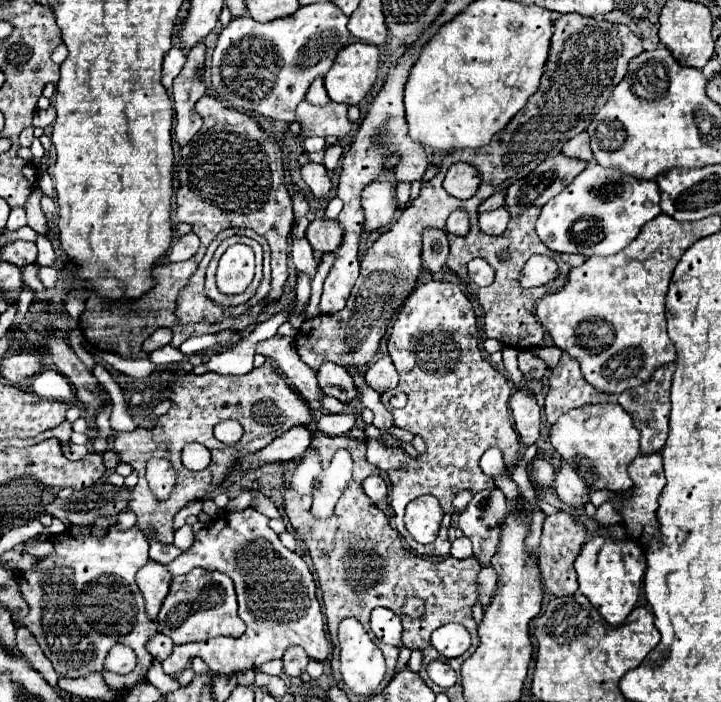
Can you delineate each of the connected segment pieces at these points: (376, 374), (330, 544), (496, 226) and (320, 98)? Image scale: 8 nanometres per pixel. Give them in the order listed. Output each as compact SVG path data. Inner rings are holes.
M388 354L370 364L364 378L368 380L368 386L372 386L380 394L398 386L398 372Z
M314 432L312 436L312 448L316 448L322 454L322 464L328 466L330 458L338 448L348 448L354 456L354 478L350 480L348 488L338 500L334 516L328 520L314 520L310 516L312 498L310 496L296 496L290 490L284 492L284 508L286 516L292 524L292 528L302 536L304 544L310 550L314 570L318 574L322 600L324 600L324 612L330 626L330 636L336 648L336 628L342 618L354 616L362 622L362 626L368 632L373 642L380 646L384 652L384 658L388 660L388 666L396 666L398 648L382 644L374 635L370 627L370 612L376 606L384 606L394 610L398 616L404 616L402 604L408 598L420 598L424 600L424 614L420 618L408 618L402 620L404 624L404 646L410 650L420 648L424 650L424 658L442 658L446 664L450 664L456 672L460 672L460 664L478 648L478 624L472 618L472 606L476 602L476 574L482 568L476 556L470 556L466 560L456 558L444 558L440 562L434 562L430 558L418 558L414 552L408 552L398 532L390 526L388 516L368 500L368 496L362 490L362 480L374 474L380 474L380 468L372 466L366 460L366 442L340 436L330 438L326 434ZM450 622L460 622L466 626L466 630L472 634L472 646L466 650L466 654L448 660L440 656L434 646L430 644L430 634Z
M498 208L498 210L494 210L494 212L484 212L484 214L480 214L478 224L480 224L480 230L482 230L484 234L500 236L500 234L504 234L508 220L510 220L508 212L506 212L504 208Z
M320 76L312 82L312 86L310 86L308 94L306 94L306 100L310 104L328 104L330 102L330 98L326 94L326 88L324 88L324 82L322 82Z

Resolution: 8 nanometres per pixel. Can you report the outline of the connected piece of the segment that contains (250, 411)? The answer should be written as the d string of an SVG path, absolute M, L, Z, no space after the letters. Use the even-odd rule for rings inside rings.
M272 366L254 368L244 376L232 376L232 374L224 376L216 372L206 372L202 376L184 374L184 378L178 378L172 384L168 398L174 402L174 406L164 416L158 418L158 424L152 428L152 432L136 428L132 432L118 432L112 440L114 452L120 456L120 460L128 462L140 474L140 480L134 486L130 500L130 510L136 512L138 516L138 528L144 532L148 526L152 526L158 540L162 540L164 544L170 544L174 538L172 532L174 514L180 508L184 508L188 502L200 500L202 496L212 492L218 484L222 484L224 478L232 472L234 460L246 456L248 452L264 448L288 428L298 424L308 424L312 420L306 402L300 396L296 396L296 392L284 382L284 378ZM222 420L238 420L244 428L244 436L234 446L216 440L212 434L212 428ZM188 442L200 442L212 452L212 462L206 470L190 472L180 462L180 452ZM150 458L170 460L172 468L178 474L178 480L174 484L174 498L168 500L152 498L152 490L148 488L144 476L146 462Z

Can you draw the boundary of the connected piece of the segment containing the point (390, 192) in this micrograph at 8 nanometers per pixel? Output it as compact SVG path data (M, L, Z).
M384 172L384 176L378 182L372 182L364 188L362 208L366 212L366 220L364 220L366 232L384 228L392 220L392 216L398 208L394 188L396 188L396 184L394 184L394 176L390 172Z

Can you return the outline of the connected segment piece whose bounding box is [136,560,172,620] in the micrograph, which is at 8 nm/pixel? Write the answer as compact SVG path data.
M148 560L148 564L144 564L144 568L140 568L136 574L136 584L146 598L146 612L150 620L156 620L160 604L168 594L170 580L172 574L168 572L166 564L156 564L154 560Z

